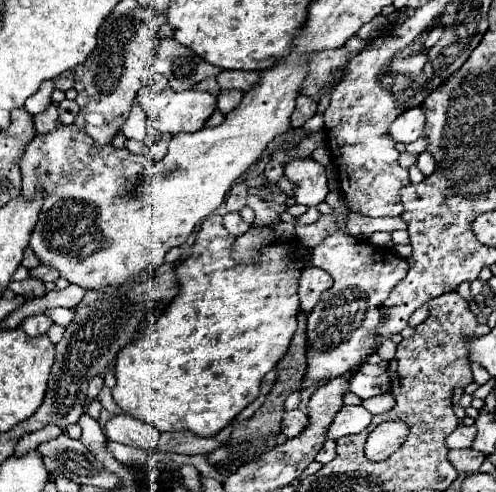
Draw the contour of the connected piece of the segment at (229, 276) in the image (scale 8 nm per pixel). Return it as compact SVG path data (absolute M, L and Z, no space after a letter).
M210 215L206 221L202 221L198 233L196 233L196 241L192 245L190 255L180 261L180 265L176 267L176 277L178 277L178 295L174 297L174 301L162 311L162 315L158 317L155 325L147 327L142 333L135 338L130 345L126 345L126 349L122 349L122 353L118 353L116 359L116 385L112 389L112 397L116 401L116 405L126 413L132 415L136 419L142 419L144 423L150 423L152 427L156 427L160 433L162 431L190 431L190 433L198 433L198 437L212 437L216 435L220 429L224 429L246 405L250 405L256 397L258 397L258 389L260 389L260 381L262 377L282 359L282 355L288 351L290 339L296 331L296 315L298 315L298 277L300 271L288 271L286 269L286 261L290 255L290 249L294 247L294 241L290 245L290 239L278 239L274 241L270 247L272 249L264 249L262 259L258 263L236 263L230 257L230 247L234 243L234 237L222 227L222 217L220 215Z

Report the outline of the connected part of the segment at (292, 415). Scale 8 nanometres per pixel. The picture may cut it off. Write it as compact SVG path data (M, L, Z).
M300 409L284 413L284 435L286 437L294 437L294 435L302 433L302 429L306 429L306 425L310 425L310 419Z

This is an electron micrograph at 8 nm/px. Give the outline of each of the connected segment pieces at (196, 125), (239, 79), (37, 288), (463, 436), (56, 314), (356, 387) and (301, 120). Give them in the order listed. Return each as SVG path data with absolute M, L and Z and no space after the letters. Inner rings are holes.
M149 87L140 89L136 96L136 102L142 103L144 112L147 116L147 125L156 129L158 133L194 133L198 129L204 127L206 119L216 111L216 95L206 93L206 91L172 91L170 87L166 87L160 93L154 93Z
M222 71L216 77L216 81L218 81L218 85L220 85L222 91L238 89L242 93L246 93L248 89L252 89L258 79L260 79L260 71Z
M26 277L24 281L12 281L9 284L9 289L12 289L14 293L26 293L26 295L32 295L32 297L40 297L42 293L46 293L44 281L38 281L34 277Z
M458 425L456 431L450 433L450 437L446 437L446 445L448 445L450 449L454 449L454 447L458 447L458 449L462 449L462 447L470 447L474 435L476 435L476 427L474 427L474 425L472 425L472 427Z
M56 307L56 309L48 309L48 315L54 323L58 325L70 325L70 321L74 319L74 309L68 309L68 307Z
M360 371L350 375L350 381L346 381L346 387L352 393L356 393L358 397L362 397L362 399L368 399L368 397L374 397L374 395L380 393L378 379L376 377L368 377L368 375L360 373Z
M298 95L296 97L296 109L294 109L292 119L290 119L292 127L302 127L316 113L316 107L318 107L318 103L312 97Z

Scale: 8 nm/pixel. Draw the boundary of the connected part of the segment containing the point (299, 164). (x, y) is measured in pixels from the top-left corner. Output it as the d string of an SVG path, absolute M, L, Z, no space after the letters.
M312 157L288 161L284 165L284 175L292 183L296 183L296 187L300 191L300 197L296 197L296 203L300 203L300 205L314 207L320 201L324 201L324 197L328 195L324 165L314 161Z

